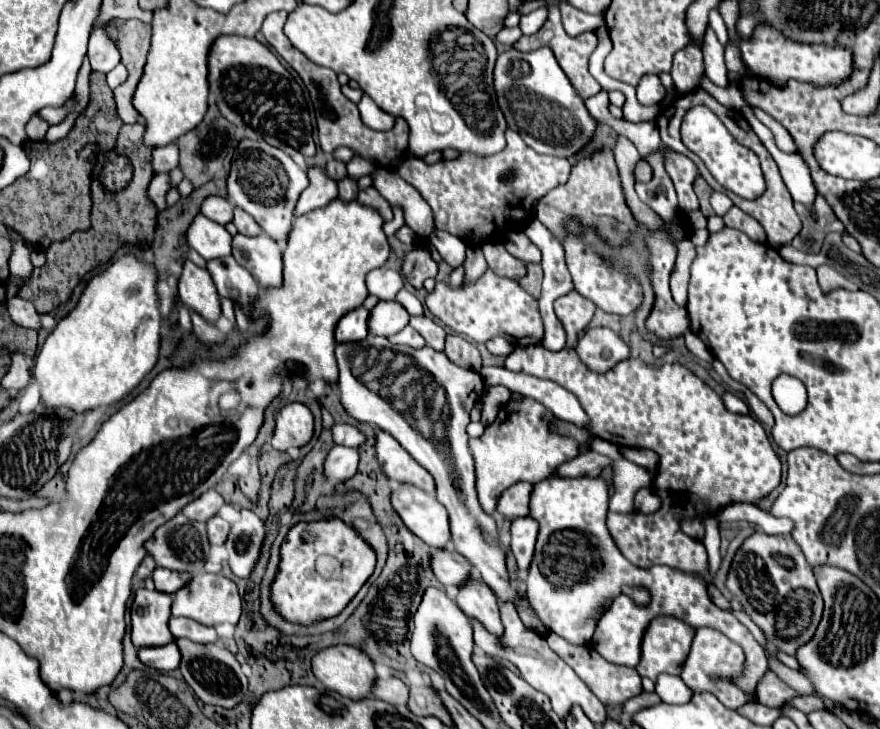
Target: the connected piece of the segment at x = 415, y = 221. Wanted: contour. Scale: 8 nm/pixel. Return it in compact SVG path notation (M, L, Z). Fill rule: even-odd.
M377 168L371 176L373 186L381 192L381 196L389 200L391 206L403 210L407 226L419 238L429 238L429 234L433 232L433 218L429 204L421 198L421 194L417 194L417 190L409 186L403 178L385 168Z

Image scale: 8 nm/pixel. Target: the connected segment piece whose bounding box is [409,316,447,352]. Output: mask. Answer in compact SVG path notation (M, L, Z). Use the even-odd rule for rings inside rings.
M421 316L421 318L411 318L409 324L425 338L427 346L431 346L431 348L443 352L443 348L445 348L445 336L447 336L447 334L445 334L445 330L443 330L439 324L435 324L431 318L425 318L425 316Z

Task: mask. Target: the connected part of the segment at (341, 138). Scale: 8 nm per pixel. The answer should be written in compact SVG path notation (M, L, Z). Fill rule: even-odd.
M281 10L281 12L273 12L265 18L263 22L263 36L265 40L277 50L277 54L303 78L309 94L311 94L311 100L313 100L313 106L315 106L315 116L317 116L317 126L319 126L319 144L323 148L325 154L333 154L335 148L339 146L349 146L353 148L359 156L367 158L369 162L375 162L377 166L381 166L383 162L381 160L387 160L387 158L399 158L399 150L401 150L401 158L403 158L403 152L407 148L407 136L409 136L409 128L407 128L407 122L397 118L395 122L395 128L389 130L389 132L375 132L371 128L367 128L359 116L359 110L357 110L357 104L353 104L351 100L347 100L343 94L341 94L341 86L337 82L337 74L329 68L323 68L323 66L317 66L313 64L303 52L299 52L291 42L289 38L285 36L283 32L283 24L287 20L287 12Z

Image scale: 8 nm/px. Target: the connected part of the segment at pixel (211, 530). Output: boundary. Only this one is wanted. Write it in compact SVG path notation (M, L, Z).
M213 516L207 522L207 534L209 534L209 544L211 546L223 544L227 540L227 534L229 534L229 524L221 516Z

